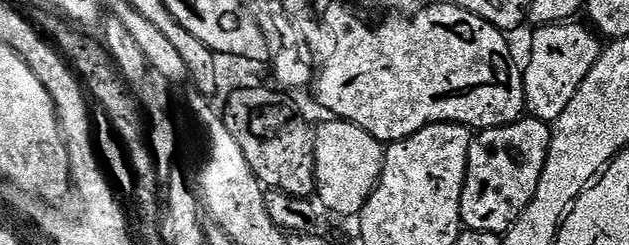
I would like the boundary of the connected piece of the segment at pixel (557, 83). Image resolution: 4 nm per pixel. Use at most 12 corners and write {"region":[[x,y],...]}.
{"region":[[586,24],[530,34],[526,112],[554,123],[600,57]]}

